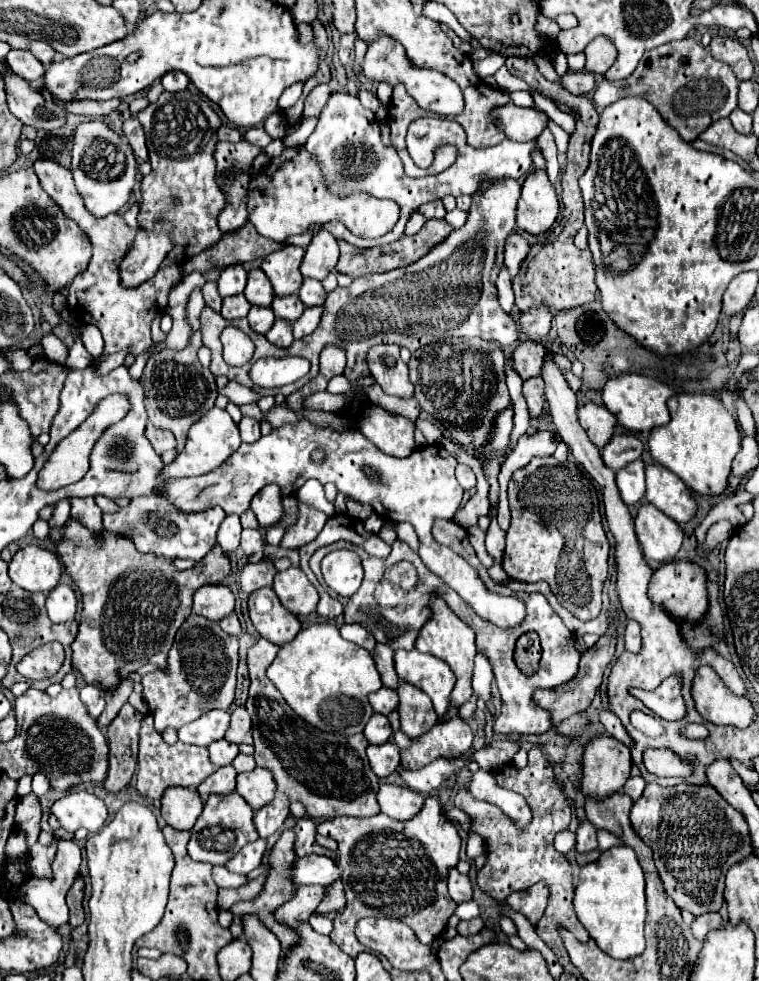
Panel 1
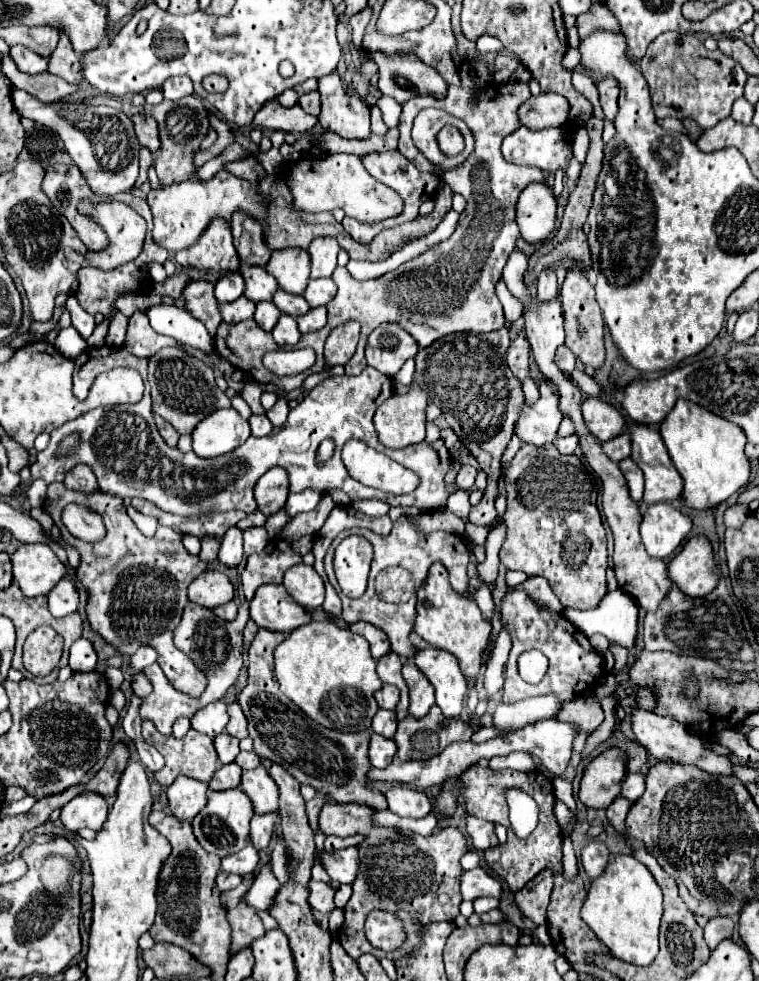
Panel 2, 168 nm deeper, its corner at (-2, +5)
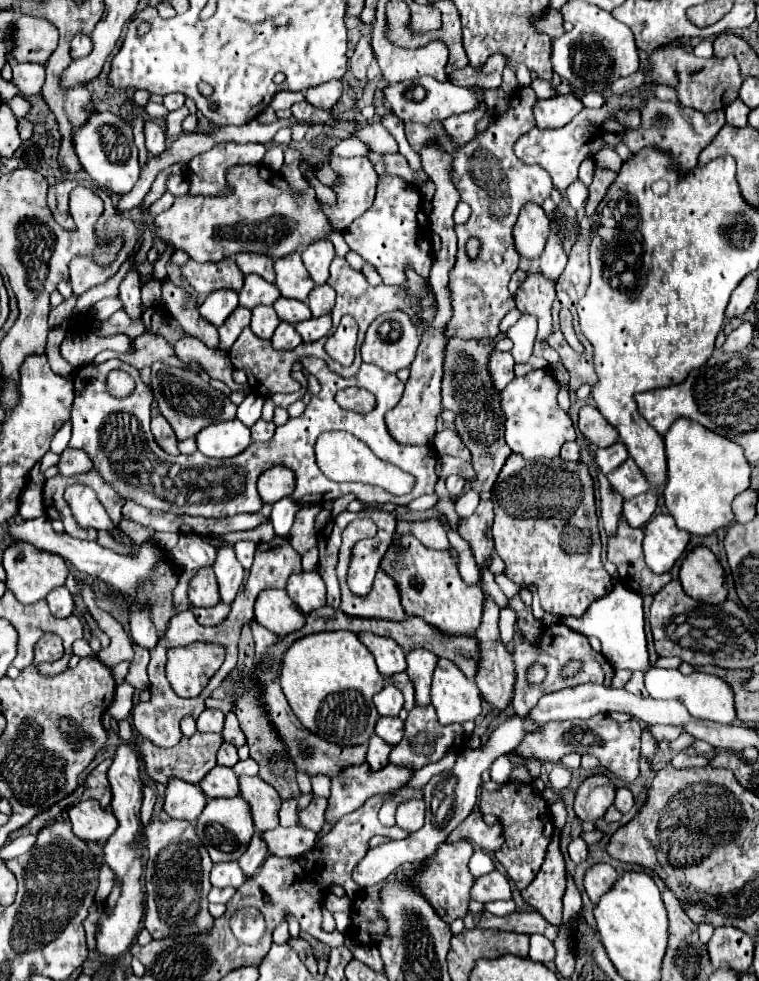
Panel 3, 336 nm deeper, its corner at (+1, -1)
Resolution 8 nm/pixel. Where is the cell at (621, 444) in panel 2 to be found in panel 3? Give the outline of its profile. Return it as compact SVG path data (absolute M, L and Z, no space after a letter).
M616 442L610 448L598 448L596 450L596 464L600 466L600 470L604 474L618 468L622 462L626 462L626 458L628 458L628 450L622 442Z

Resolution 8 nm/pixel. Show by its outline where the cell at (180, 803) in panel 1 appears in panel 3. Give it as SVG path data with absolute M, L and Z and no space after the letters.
M172 778L166 786L166 802L164 810L170 818L194 822L206 806L206 794L202 788L190 782L182 782L180 778Z

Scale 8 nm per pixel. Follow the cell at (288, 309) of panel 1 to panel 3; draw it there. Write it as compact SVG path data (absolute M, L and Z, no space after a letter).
M280 296L274 302L274 310L276 310L276 314L278 314L280 320L290 322L290 324L296 324L296 322L302 322L302 320L312 318L306 302L292 300L292 298L284 298L284 296Z

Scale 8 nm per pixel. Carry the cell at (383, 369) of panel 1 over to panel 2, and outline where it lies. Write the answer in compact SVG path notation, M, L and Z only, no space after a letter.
M399 324L377 326L367 340L367 364L393 378L407 358L417 354L417 342Z

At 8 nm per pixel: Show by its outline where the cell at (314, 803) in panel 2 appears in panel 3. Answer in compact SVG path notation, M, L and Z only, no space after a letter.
M314 776L312 778L312 798L328 798L330 796L330 778L326 776Z

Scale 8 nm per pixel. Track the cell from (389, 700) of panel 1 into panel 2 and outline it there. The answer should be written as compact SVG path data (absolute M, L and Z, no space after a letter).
M383 684L383 688L375 692L375 700L377 700L379 708L395 710L395 706L399 702L399 688L393 684Z

